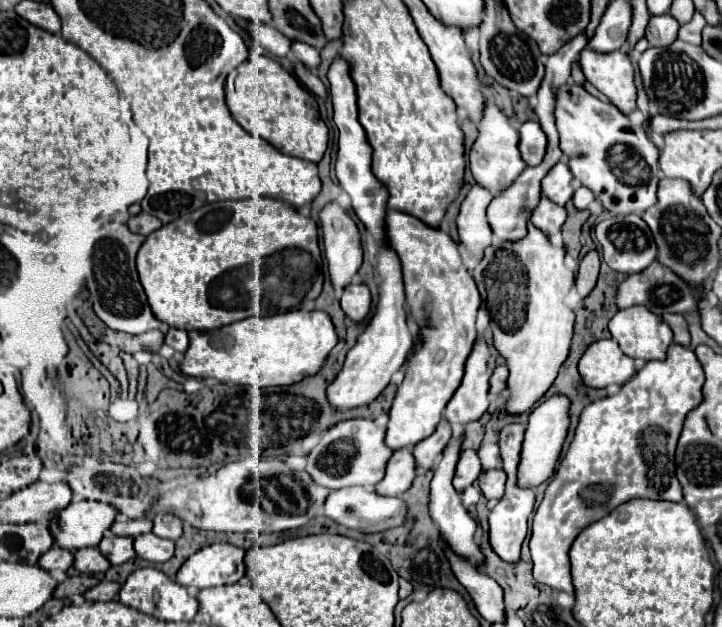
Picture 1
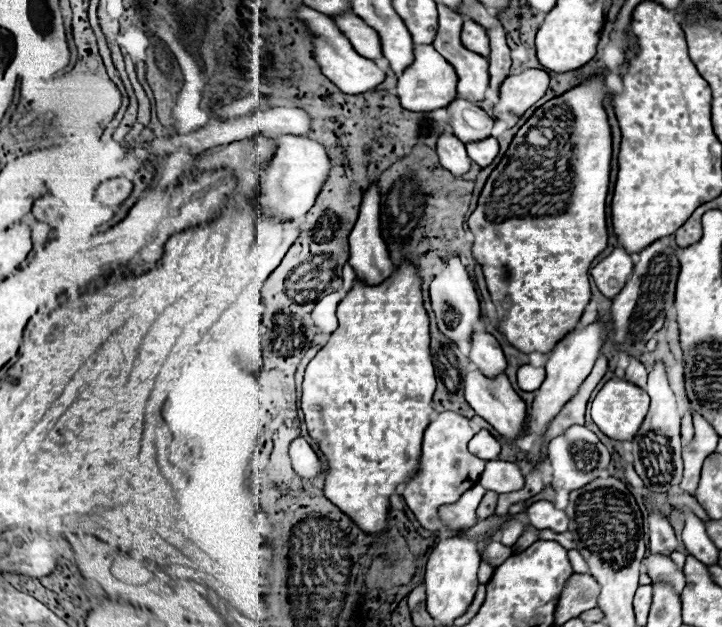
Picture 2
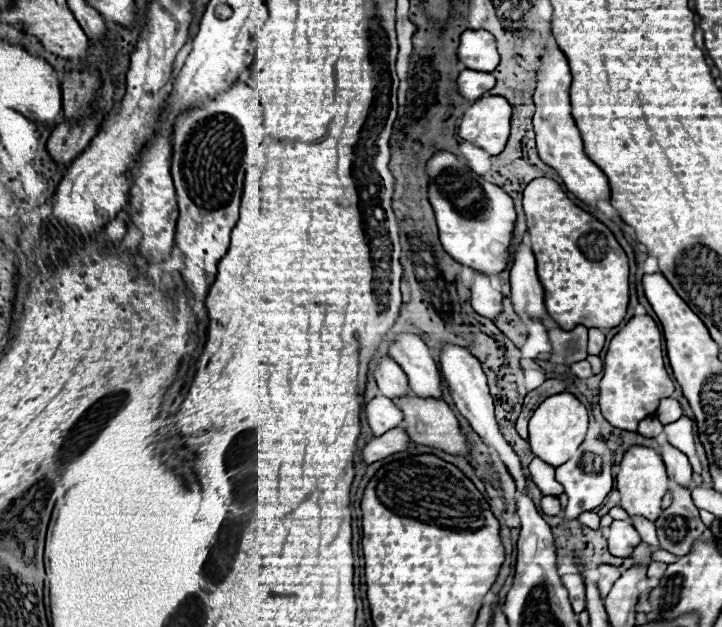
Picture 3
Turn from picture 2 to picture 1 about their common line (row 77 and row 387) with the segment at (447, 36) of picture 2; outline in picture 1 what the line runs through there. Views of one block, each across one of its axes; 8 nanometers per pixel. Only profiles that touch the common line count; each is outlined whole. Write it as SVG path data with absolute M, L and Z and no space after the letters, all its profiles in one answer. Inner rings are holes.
M478 336L466 360L464 378L444 408L444 418L450 424L468 424L478 420L488 408L488 358L492 346Z

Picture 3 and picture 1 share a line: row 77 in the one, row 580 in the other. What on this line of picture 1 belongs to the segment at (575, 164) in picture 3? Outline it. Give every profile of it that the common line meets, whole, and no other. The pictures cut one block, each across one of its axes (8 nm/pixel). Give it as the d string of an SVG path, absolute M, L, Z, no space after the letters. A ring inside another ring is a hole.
M670 344L668 358L664 362L646 362L630 382L626 382L618 394L606 396L592 402L580 414L580 422L574 432L574 440L560 462L556 476L550 480L544 500L534 514L534 528L530 538L530 554L534 562L534 578L556 590L574 592L570 580L570 560L568 550L572 540L588 524L604 518L620 504L632 498L652 498L652 500L682 500L682 488L676 480L674 468L674 450L684 424L686 414L702 402L702 384L704 372L694 354L694 350Z

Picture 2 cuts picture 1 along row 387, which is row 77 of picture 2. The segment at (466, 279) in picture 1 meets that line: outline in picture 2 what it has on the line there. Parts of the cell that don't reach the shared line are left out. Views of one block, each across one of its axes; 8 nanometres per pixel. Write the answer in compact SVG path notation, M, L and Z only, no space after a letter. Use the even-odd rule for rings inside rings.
M414 46L414 62L398 78L398 98L406 110L432 112L446 108L452 100L456 100L456 84L458 76L454 74L454 68L450 68L450 64L438 56L434 46Z

